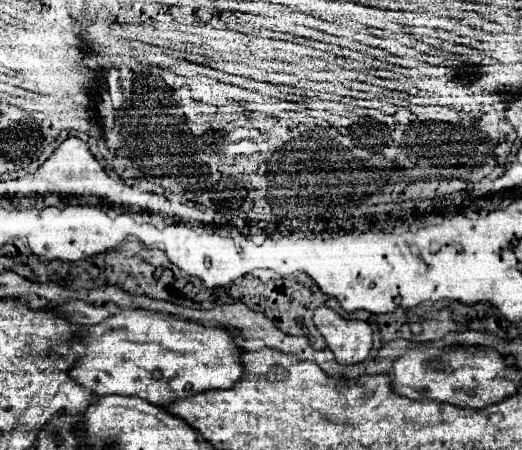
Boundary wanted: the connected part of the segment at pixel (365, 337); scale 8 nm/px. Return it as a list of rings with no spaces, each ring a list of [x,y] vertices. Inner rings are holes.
[[[322,305],[314,311],[314,325],[338,363],[354,365],[368,357],[372,349],[372,327],[366,321],[342,319]]]

